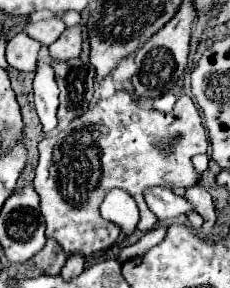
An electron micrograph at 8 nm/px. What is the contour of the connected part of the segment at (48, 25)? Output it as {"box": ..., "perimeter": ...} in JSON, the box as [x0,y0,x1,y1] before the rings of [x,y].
{"box":[26,18,64,46],"perimeter":[[[50,18],[50,20],[42,20],[42,22],[34,22],[26,26],[26,34],[34,40],[38,40],[44,46],[50,46],[52,42],[56,42],[56,38],[64,32],[64,22],[60,18]]]}

